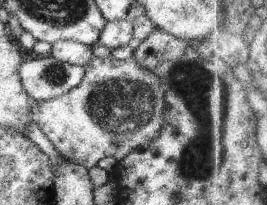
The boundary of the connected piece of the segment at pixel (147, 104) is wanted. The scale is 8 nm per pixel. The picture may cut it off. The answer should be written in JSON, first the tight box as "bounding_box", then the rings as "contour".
{"bounding_box":[30,56,165,169],"contour":[[[112,56],[109,57],[93,57],[85,64],[84,78],[75,87],[72,87],[68,92],[61,94],[60,96],[54,97],[53,99],[46,99],[45,101],[36,101],[30,109],[30,116],[32,122],[36,123],[40,130],[48,137],[48,140],[54,145],[54,148],[59,152],[60,156],[64,159],[81,164],[87,169],[96,166],[99,160],[106,158],[106,156],[112,156],[120,162],[127,154],[135,151],[140,147],[148,147],[148,145],[154,140],[161,131],[164,122],[165,113],[165,100],[164,100],[164,89],[161,87],[161,80],[157,77],[155,72],[148,70],[146,67],[139,66],[135,60],[121,61],[115,59]]]}

